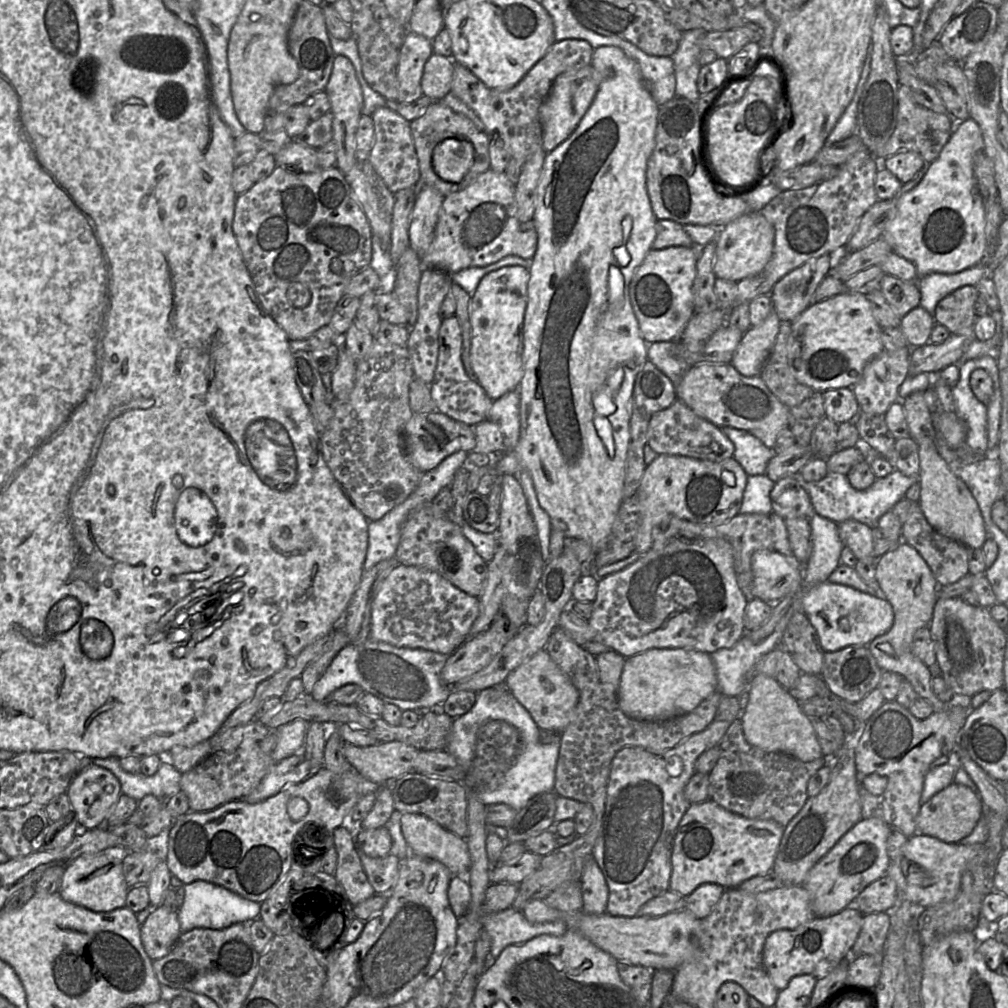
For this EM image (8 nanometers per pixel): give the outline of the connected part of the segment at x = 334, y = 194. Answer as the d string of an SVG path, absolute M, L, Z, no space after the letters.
M277 165L268 177L254 183L249 190L237 196L232 230L262 308L284 330L289 340L307 340L316 330L328 325L337 303L345 294L349 281L354 275L370 266L372 259L373 234L369 221L356 200L355 194L346 181L345 176L337 166L319 168L314 172L303 173Z

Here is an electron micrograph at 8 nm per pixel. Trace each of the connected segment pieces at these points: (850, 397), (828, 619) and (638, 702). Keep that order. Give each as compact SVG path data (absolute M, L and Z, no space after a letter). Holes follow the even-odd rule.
M851 388L829 389L823 393L825 416L841 424L853 422L859 414L859 405Z
M829 581L814 585L804 591L801 595L801 611L816 630L825 652L834 652L847 646L867 646L876 637L889 631L894 622L893 608L886 599ZM841 618L848 619L848 631L840 628Z
M652 648L626 658L618 687L618 702L629 717L663 721L692 712L717 691L717 674L711 653L687 648Z

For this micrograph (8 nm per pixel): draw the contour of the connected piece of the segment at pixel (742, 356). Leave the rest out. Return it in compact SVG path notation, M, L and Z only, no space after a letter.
M772 308L761 324L751 326L744 333L730 362L741 375L752 377L760 374L775 343L780 322Z

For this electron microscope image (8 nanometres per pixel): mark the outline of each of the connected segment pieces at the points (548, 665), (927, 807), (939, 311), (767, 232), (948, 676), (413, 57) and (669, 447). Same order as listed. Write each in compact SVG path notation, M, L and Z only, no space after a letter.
M545 649L512 671L504 681L504 685L542 731L562 734L572 720L572 711L579 700L578 690Z
M952 782L921 804L916 817L917 832L935 837L945 843L959 843L969 835L983 815L983 804L971 788Z
M965 285L941 299L935 308L934 320L951 334L973 327L976 315L974 303L978 295L975 286Z
M748 212L726 224L715 240L713 271L716 278L738 282L759 274L772 256L774 236L773 225L760 212Z
M960 597L937 598L929 630L935 642L936 663L954 694L969 697L980 691L1003 688L1006 632L989 613L989 608L971 606Z
M409 31L399 50L397 101L412 103L424 95L421 79L424 66L434 53L432 40Z
M679 399L653 414L647 430L647 445L657 454L682 455L715 462L733 458L735 450L733 442L721 428L696 415Z

